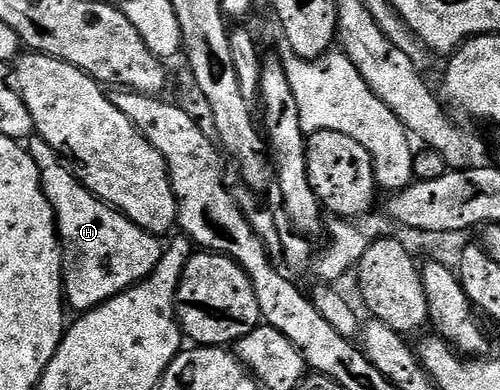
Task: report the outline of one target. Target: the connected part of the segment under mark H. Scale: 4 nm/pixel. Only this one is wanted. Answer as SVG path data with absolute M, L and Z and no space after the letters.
M41 136L28 137L26 147L40 171L42 190L56 215L60 251L64 253L64 294L69 309L83 314L118 293L148 279L160 265L162 244L122 212L99 200L85 188L71 167Z

